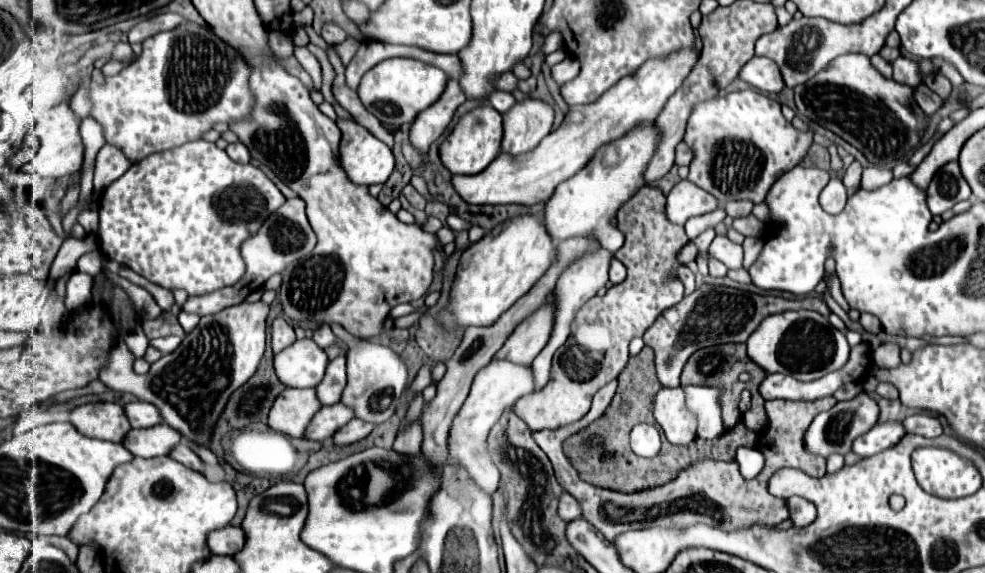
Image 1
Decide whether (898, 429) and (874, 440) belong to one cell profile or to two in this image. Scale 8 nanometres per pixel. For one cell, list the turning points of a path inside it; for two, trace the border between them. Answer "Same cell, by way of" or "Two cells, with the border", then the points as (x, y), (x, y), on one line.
Same cell, by way of (876, 437)

